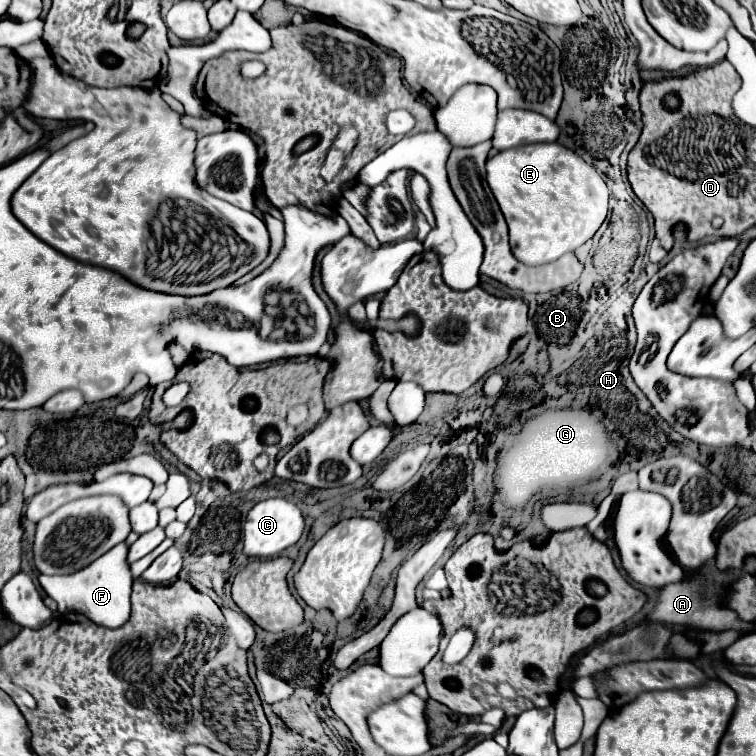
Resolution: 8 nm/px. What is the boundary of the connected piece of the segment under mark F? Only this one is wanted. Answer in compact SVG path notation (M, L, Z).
M165 538L153 552L149 552L141 560L133 562L131 568L129 568L127 546L125 546L125 542L121 542L115 548L111 548L107 554L103 554L99 560L95 560L95 564L91 564L91 566L79 570L79 572L73 572L71 576L47 576L47 574L39 574L39 584L47 592L47 596L57 602L57 610L61 614L65 614L65 612L79 612L79 614L87 616L91 622L95 622L97 626L119 628L119 626L123 626L129 620L129 612L131 612L129 594L131 594L133 576L139 578L143 574L143 570L161 552L165 552L171 544L173 544L173 540Z

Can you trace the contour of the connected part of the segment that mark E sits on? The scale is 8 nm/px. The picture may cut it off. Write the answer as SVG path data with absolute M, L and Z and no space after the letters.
M557 142L517 146L495 154L487 160L487 184L507 220L513 256L529 266L541 266L551 260L557 260L565 252L573 252L575 248L591 240L607 218L609 192L603 178L581 156Z

